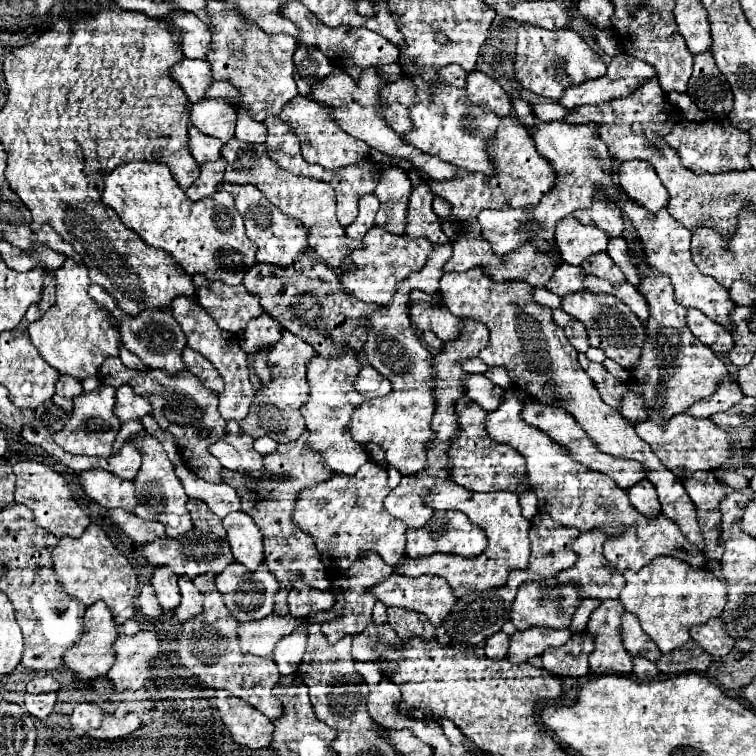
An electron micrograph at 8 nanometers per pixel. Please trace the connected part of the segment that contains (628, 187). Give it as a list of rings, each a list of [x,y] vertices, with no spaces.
[[[624,161],[618,169],[618,185],[650,211],[658,211],[668,203],[668,191],[648,161]]]

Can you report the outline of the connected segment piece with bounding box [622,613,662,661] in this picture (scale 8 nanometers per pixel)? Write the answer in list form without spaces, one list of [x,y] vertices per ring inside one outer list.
[[[624,613],[622,615],[622,641],[624,641],[624,647],[630,655],[642,655],[646,659],[652,659],[652,661],[658,661],[662,651],[656,647],[656,643],[644,635],[642,627],[640,627],[640,619],[632,613]]]

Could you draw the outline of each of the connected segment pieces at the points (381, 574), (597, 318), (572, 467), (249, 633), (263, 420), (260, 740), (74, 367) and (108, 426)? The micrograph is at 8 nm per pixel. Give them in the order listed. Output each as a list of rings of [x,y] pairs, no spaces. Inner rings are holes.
[[[376,553],[362,555],[352,567],[346,571],[340,571],[338,577],[330,578],[330,591],[334,587],[344,587],[344,591],[368,591],[370,587],[378,585],[382,579],[386,579],[394,567],[386,565]]]
[[[582,291],[576,295],[564,297],[562,309],[586,325],[592,347],[604,349],[606,357],[614,359],[618,365],[622,365],[628,371],[632,367],[636,367],[636,363],[640,361],[642,345],[646,341],[646,331],[644,331],[644,325],[640,323],[640,319],[632,311],[628,311],[628,307],[624,303],[620,303],[620,299],[616,299],[612,295],[604,295],[604,293]]]
[[[506,391],[504,403],[496,411],[488,413],[486,431],[490,439],[506,443],[514,447],[520,455],[524,455],[526,471],[530,477],[530,489],[538,497],[540,513],[552,517],[556,523],[564,527],[576,527],[578,531],[592,531],[592,529],[604,531],[608,535],[604,543],[604,557],[620,573],[624,573],[626,569],[638,571],[658,555],[678,557],[692,565],[704,567],[706,557],[684,539],[674,521],[670,521],[662,513],[656,517],[646,517],[640,511],[636,511],[626,491],[620,489],[606,473],[592,471],[582,463],[578,463],[576,459],[572,459],[566,447],[556,445],[546,433],[524,423],[520,415],[522,415],[522,401],[516,399],[512,391]]]
[[[276,613],[264,617],[260,621],[242,623],[238,629],[242,651],[270,659],[276,641],[280,637],[292,633],[300,623],[302,623],[302,619],[296,619],[292,615],[276,615]]]
[[[284,331],[282,339],[270,349],[268,363],[272,371],[272,383],[266,389],[256,391],[256,399],[250,407],[246,419],[240,421],[240,429],[246,431],[250,437],[268,435],[276,439],[276,443],[290,443],[294,441],[294,433],[302,433],[304,417],[300,415],[300,407],[308,401],[308,381],[306,381],[306,363],[314,355],[314,347],[308,345],[298,335]]]
[[[240,697],[218,699],[216,707],[236,743],[250,749],[270,745],[274,723],[266,715],[262,715],[256,707],[248,705]]]
[[[66,259],[66,263],[56,271],[56,303],[46,315],[42,315],[42,319],[28,325],[30,339],[38,347],[40,355],[62,375],[80,381],[96,377],[104,359],[116,357],[122,343],[114,317],[88,295],[90,283],[88,269]]]
[[[100,385],[92,393],[82,393],[74,399],[74,415],[70,423],[60,431],[54,433],[52,439],[72,455],[86,455],[86,457],[110,457],[114,453],[114,441],[120,431],[120,419],[114,413],[114,393],[112,385]]]

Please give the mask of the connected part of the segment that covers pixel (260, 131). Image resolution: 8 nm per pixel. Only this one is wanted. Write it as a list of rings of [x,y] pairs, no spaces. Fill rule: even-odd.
[[[238,107],[238,119],[236,119],[236,137],[240,141],[250,143],[262,143],[266,141],[266,123],[256,121],[250,115],[248,107]]]

